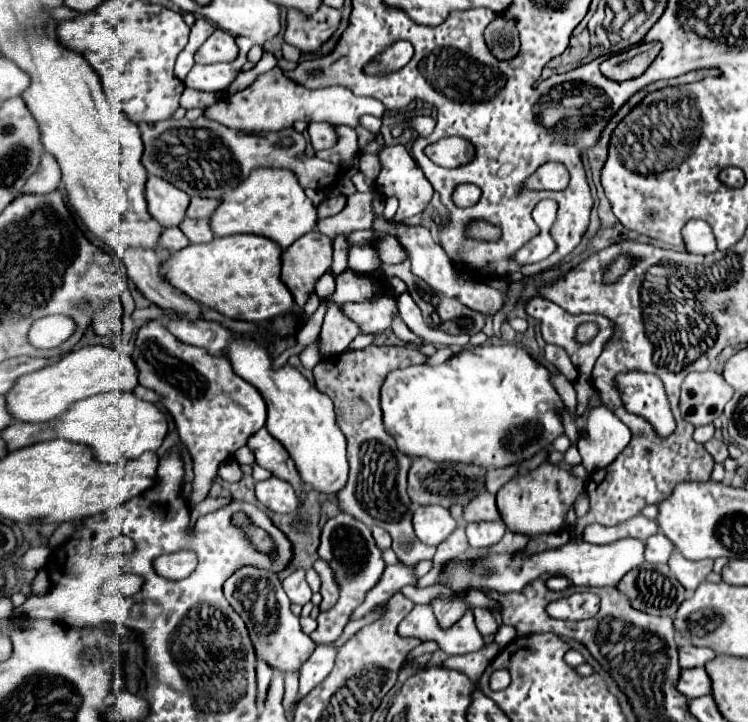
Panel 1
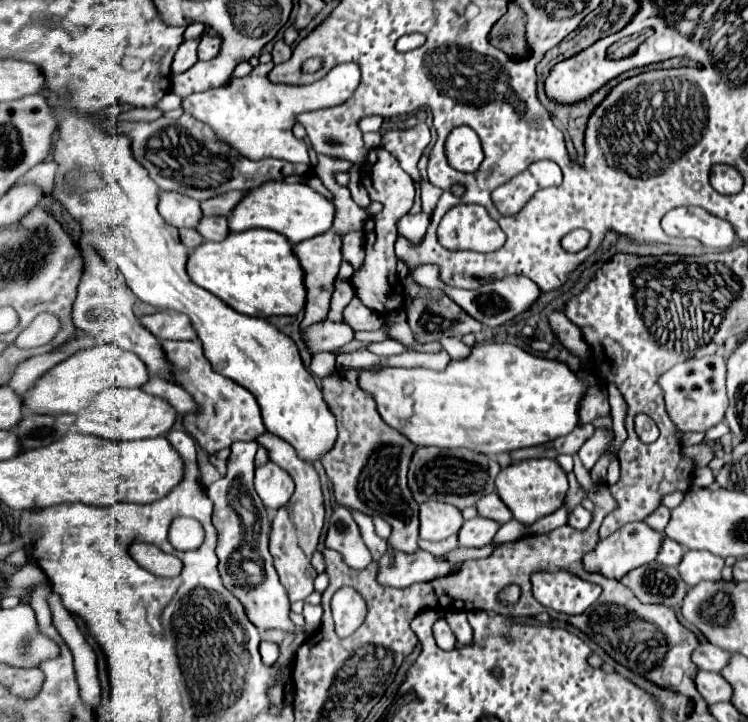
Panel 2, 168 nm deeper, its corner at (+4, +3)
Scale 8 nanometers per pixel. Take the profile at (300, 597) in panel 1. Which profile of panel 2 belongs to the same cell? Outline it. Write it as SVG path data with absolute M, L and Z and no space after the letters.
M266 432L256 442L262 444L264 448L268 448L270 460L276 462L278 466L282 466L284 470L288 470L290 476L294 478L295 490L290 502L286 506L278 508L276 516L272 520L270 554L274 556L276 572L280 576L282 586L286 588L286 592L290 596L290 602L306 600L314 592L314 578L318 576L314 566L310 564L310 560L318 546L320 532L324 526L324 496L320 490L320 478L318 478L318 472L314 470L314 466L310 462L298 458L296 450L286 440Z

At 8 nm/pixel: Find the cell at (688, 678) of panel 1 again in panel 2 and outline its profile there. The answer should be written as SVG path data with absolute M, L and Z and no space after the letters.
M700 670L696 676L696 688L706 698L708 704L716 702L730 702L732 700L732 686L728 680L724 680L716 672L704 672Z

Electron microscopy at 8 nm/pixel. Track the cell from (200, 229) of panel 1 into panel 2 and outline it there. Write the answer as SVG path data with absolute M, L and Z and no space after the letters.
M204 216L204 220L200 220L196 230L206 240L212 240L212 242L220 242L220 240L224 240L230 234L226 216Z

